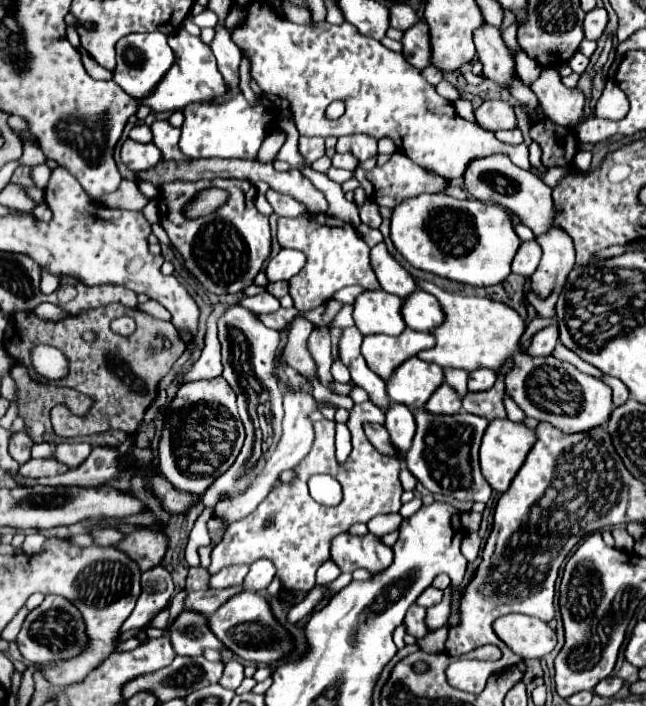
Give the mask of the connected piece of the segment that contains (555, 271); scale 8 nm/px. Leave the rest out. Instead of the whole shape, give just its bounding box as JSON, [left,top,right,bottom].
[528,227,574,299]

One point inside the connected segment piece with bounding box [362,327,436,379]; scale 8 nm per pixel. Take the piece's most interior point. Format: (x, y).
(383, 353)

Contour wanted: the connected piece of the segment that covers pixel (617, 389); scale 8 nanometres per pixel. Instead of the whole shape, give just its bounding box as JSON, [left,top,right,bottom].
[602,375,630,407]

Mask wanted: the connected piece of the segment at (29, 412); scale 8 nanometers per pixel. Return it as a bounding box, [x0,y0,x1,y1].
[10,365,78,443]

